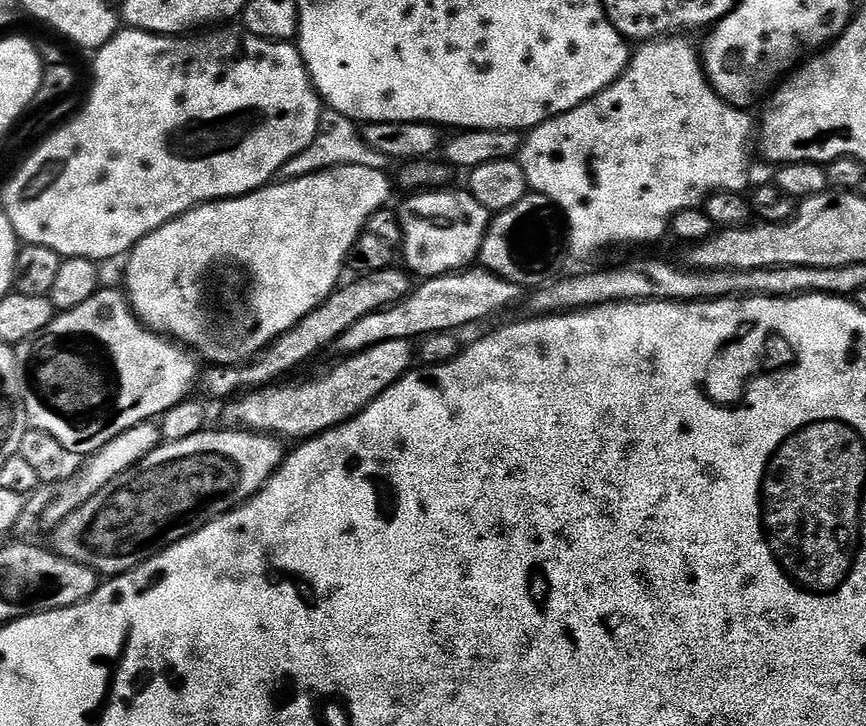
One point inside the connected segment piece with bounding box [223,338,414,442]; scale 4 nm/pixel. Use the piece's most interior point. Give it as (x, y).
(307, 408)

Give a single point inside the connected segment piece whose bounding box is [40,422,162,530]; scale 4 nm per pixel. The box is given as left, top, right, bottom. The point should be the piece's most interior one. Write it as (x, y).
(122, 453)

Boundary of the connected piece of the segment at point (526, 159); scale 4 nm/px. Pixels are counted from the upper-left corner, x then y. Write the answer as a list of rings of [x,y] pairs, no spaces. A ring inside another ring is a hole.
[[[657,38],[639,45],[640,48],[631,53],[628,68],[614,81],[609,88],[603,88],[594,98],[582,102],[574,110],[566,114],[558,114],[537,128],[531,129],[523,137],[520,145],[519,161],[526,174],[529,189],[541,192],[550,198],[560,209],[568,230],[568,251],[575,256],[592,256],[603,248],[616,248],[619,244],[646,244],[660,240],[669,231],[674,214],[687,208],[701,207],[702,202],[714,192],[745,191],[748,184],[748,143],[754,140],[754,120],[742,108],[736,108],[714,91],[708,81],[708,73],[704,71],[701,53],[688,41],[688,38]]]

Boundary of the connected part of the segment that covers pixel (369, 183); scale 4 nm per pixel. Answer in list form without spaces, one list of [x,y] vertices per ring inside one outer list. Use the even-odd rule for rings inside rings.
[[[338,166],[309,176],[300,176],[296,180],[281,179],[280,184],[272,182],[263,188],[257,188],[254,192],[247,192],[244,196],[234,196],[230,200],[214,200],[191,208],[181,216],[174,217],[169,224],[163,224],[158,230],[146,234],[146,238],[142,238],[134,245],[132,251],[127,253],[128,269],[124,272],[123,287],[126,289],[128,303],[139,316],[141,324],[154,332],[175,338],[191,349],[201,361],[208,360],[204,362],[209,365],[247,364],[262,349],[269,348],[278,337],[286,334],[290,326],[302,322],[302,318],[306,318],[310,310],[314,310],[329,294],[336,291],[341,283],[340,275],[346,272],[350,246],[354,246],[356,239],[367,229],[368,219],[389,203],[392,184],[388,181],[388,175],[387,171],[374,170],[370,166]]]

